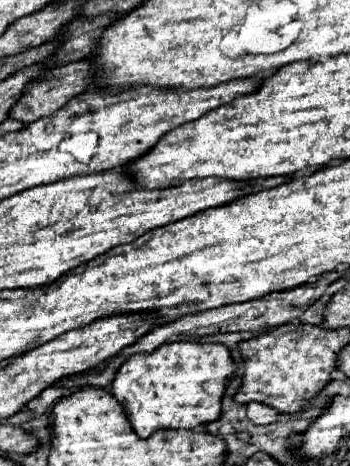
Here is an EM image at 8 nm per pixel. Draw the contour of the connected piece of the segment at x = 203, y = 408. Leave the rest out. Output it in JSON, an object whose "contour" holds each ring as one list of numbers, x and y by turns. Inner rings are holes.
{"contour":[[173,342,151,354,131,356,117,372,111,392,125,408,139,438,157,430,193,430,199,424,219,420,221,400,237,366,225,344]]}

